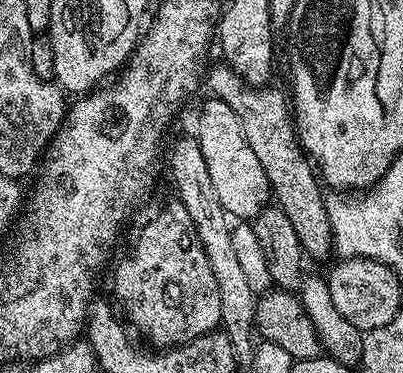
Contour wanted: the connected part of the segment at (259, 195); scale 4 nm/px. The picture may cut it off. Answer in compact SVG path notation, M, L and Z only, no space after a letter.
M210 98L198 112L196 139L206 159L212 186L216 186L216 196L224 210L238 220L252 220L258 216L269 205L272 196L270 183L264 174L264 166L260 166L256 154L252 154L252 146L248 146L248 138L244 138L236 110L232 110L228 102Z

